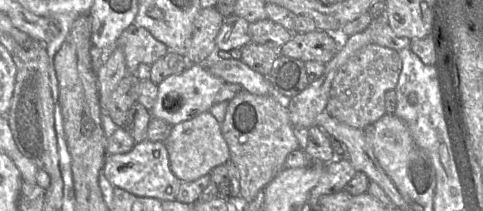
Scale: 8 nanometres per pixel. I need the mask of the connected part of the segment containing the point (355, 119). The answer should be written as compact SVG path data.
M373 43L364 46L363 48L361 48L360 50L355 52L337 71L337 73L332 81L332 84L331 84L325 112L328 115L330 115L331 117L337 119L338 121L340 121L342 123L345 123L345 124L351 126L353 128L361 129L361 130L368 128L374 122L376 122L378 119L380 119L383 115L386 114L384 96L387 91L395 90L397 83L398 83L401 69L402 69L402 61L400 59L398 51L388 48L388 47L383 47L383 46L380 46L377 44L373 44Z

